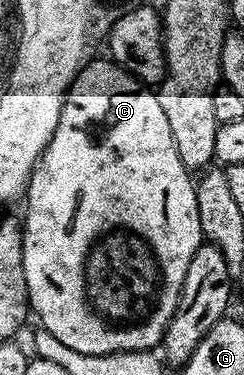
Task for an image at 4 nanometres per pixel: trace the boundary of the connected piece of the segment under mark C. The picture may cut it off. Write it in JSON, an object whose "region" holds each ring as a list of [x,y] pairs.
{"region":[[[103,58],[96,59],[93,63],[85,62],[68,86],[58,125],[46,149],[41,153],[40,160],[32,168],[32,174],[28,176],[28,212],[22,215],[22,265],[31,310],[40,318],[39,326],[53,334],[62,345],[87,355],[113,355],[119,351],[151,351],[159,348],[179,305],[187,266],[202,244],[194,179],[188,168],[182,165],[178,149],[174,149],[174,137],[170,137],[170,124],[166,122],[166,113],[162,113],[159,94],[134,78],[129,71],[116,66],[111,58]]]}

